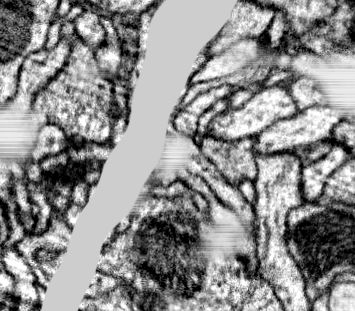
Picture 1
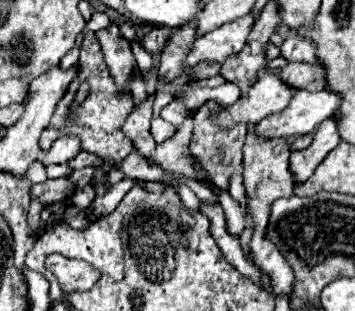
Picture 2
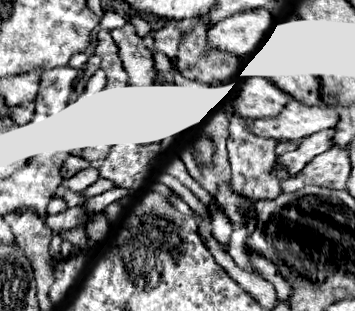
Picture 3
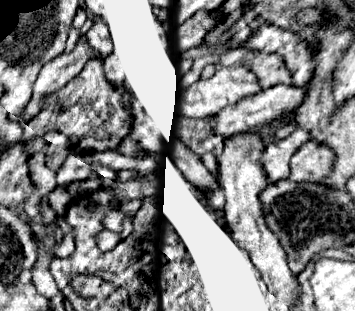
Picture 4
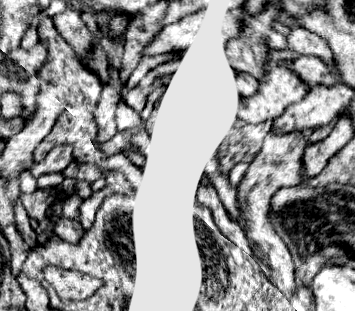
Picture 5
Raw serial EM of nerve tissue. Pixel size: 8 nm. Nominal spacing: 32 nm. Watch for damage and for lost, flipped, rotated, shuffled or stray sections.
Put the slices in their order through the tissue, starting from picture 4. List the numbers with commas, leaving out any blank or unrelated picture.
4, 1, 5, 2, 3

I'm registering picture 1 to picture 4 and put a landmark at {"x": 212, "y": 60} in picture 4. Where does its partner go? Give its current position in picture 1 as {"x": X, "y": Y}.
{"x": 248, "y": 85}

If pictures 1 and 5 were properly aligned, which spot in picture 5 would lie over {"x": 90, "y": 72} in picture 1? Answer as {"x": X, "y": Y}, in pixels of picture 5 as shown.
{"x": 77, "y": 70}

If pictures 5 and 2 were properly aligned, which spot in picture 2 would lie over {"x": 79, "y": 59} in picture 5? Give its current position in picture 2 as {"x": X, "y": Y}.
{"x": 115, "y": 74}

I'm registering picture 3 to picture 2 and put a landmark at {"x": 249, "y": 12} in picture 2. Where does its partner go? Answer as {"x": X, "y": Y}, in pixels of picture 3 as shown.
{"x": 262, "y": 6}

